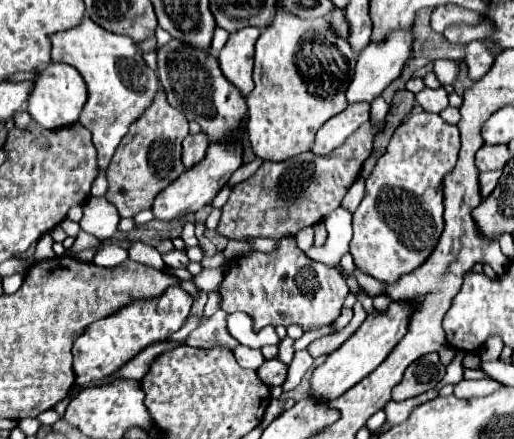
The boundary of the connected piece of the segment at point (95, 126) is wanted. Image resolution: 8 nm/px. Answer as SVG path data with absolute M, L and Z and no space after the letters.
M86 18L70 32L58 32L52 38L52 60L74 66L88 86L88 100L82 108L80 122L92 132L92 142L98 152L98 168L106 170L116 146L126 136L128 128L146 112L156 98L160 84L152 68L146 66L136 42L128 36L112 34Z

